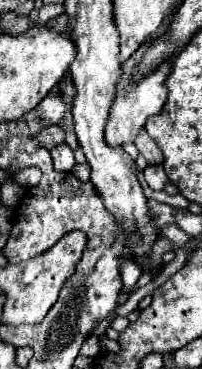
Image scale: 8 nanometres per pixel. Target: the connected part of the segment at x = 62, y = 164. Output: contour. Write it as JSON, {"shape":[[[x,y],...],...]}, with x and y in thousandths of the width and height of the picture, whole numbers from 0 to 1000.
{"shape":[[[292,390],[252,407],[252,428],[262,428],[262,450],[292,466],[351,466],[351,455],[371,450],[371,428],[361,428],[361,407],[332,390]]]}

